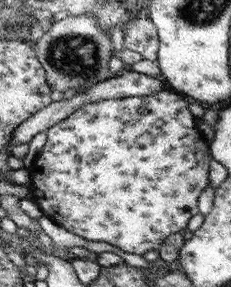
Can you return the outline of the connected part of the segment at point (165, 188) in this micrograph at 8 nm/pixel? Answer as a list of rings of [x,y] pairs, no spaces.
[[[162,90],[150,96],[130,96],[129,98],[100,100],[100,102],[90,102],[82,108],[74,111],[63,121],[51,126],[45,134],[47,141],[41,151],[37,154],[31,167],[28,168],[31,176],[30,187],[34,202],[39,209],[46,215],[46,218],[63,226],[65,230],[80,236],[87,241],[108,242],[124,250],[130,254],[146,254],[148,250],[157,250],[162,246],[164,238],[168,238],[174,233],[180,233],[180,230],[186,230],[186,224],[192,216],[198,214],[198,196],[210,184],[208,182],[208,162],[210,162],[210,154],[208,154],[208,146],[200,136],[198,124],[194,120],[194,116],[190,114],[188,102],[184,102],[180,98],[180,94],[176,92],[168,92]]]

